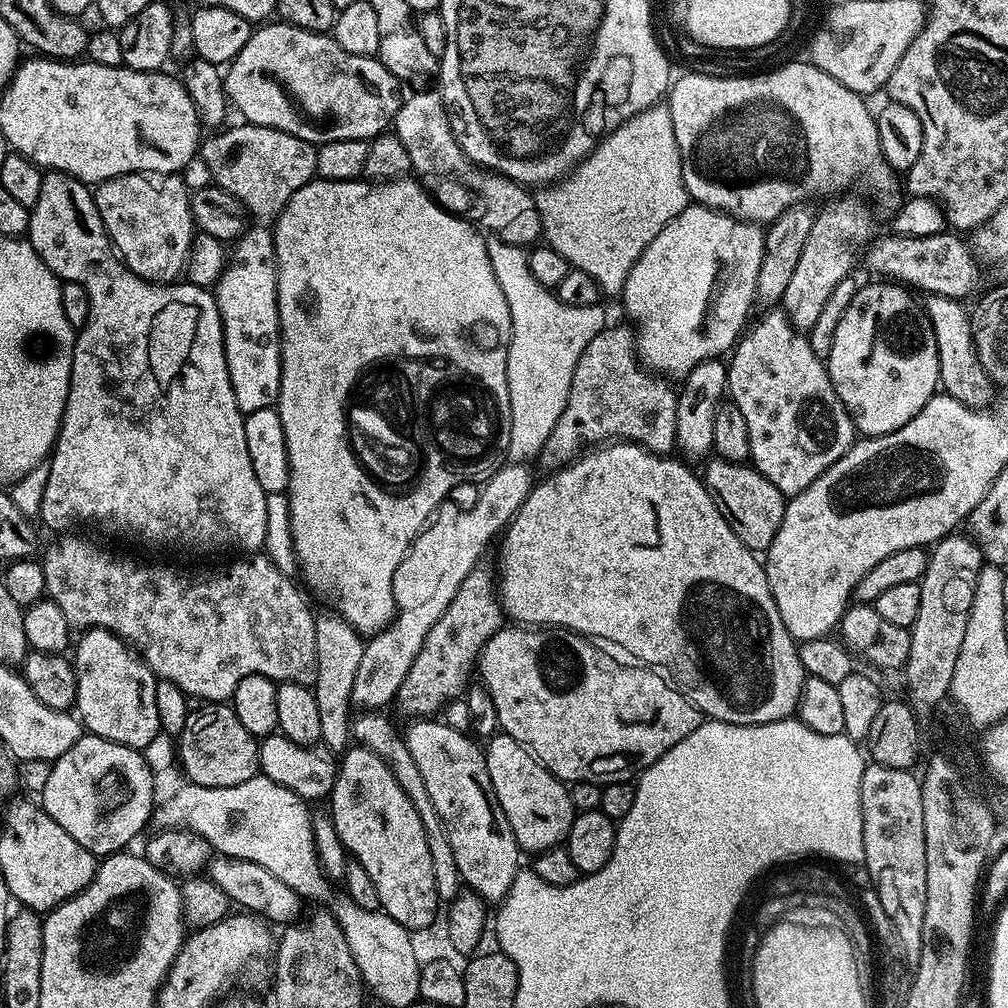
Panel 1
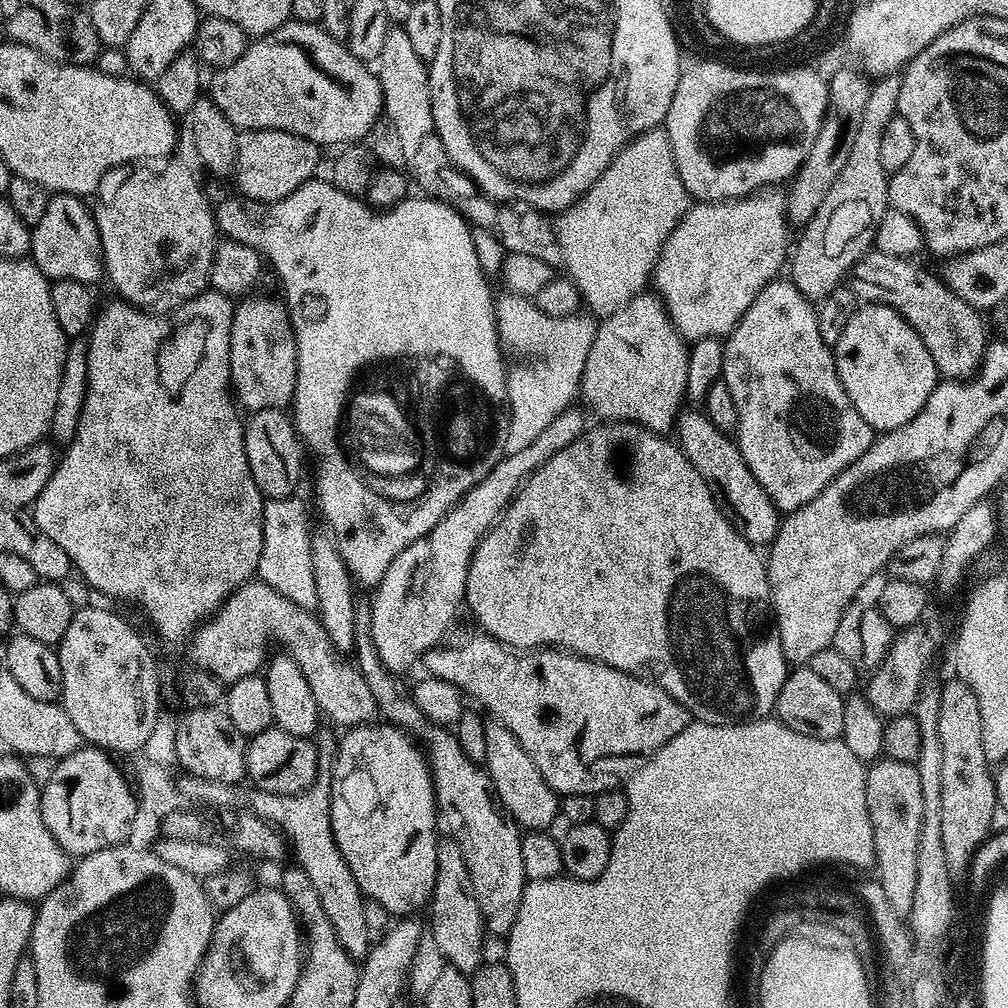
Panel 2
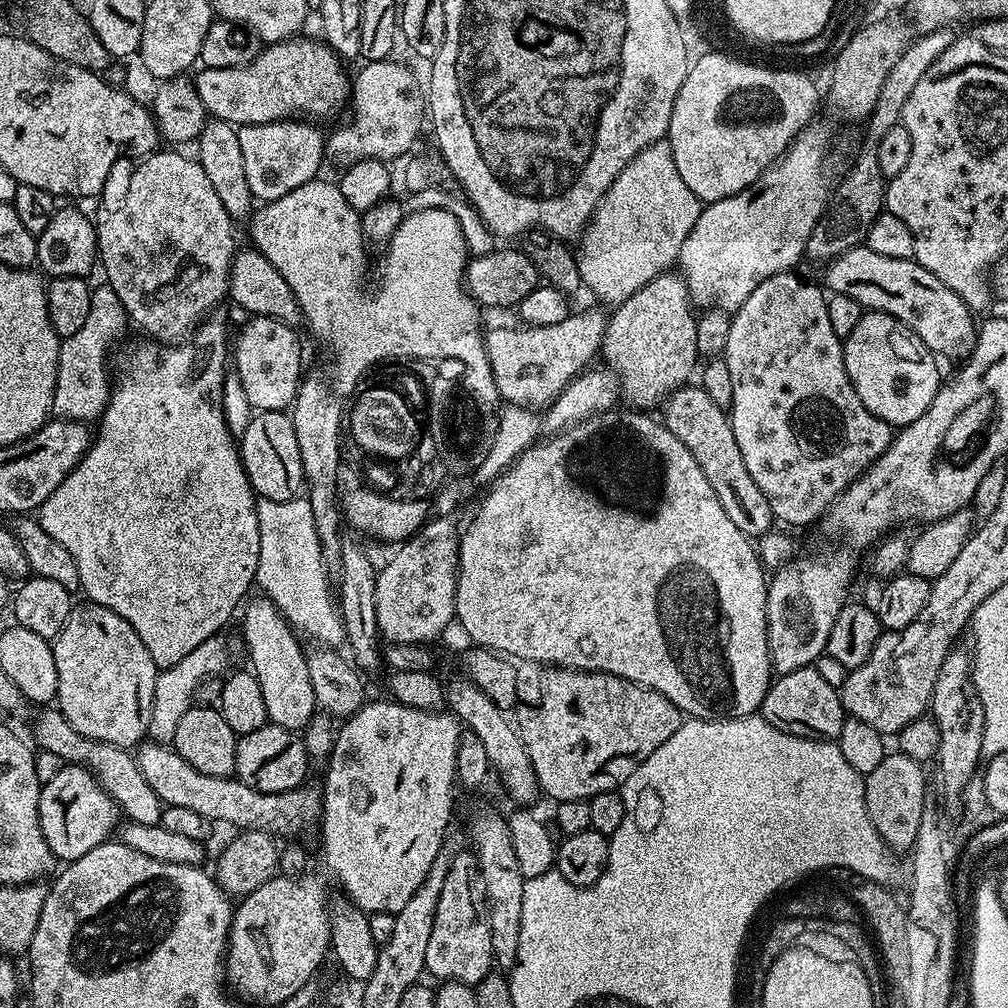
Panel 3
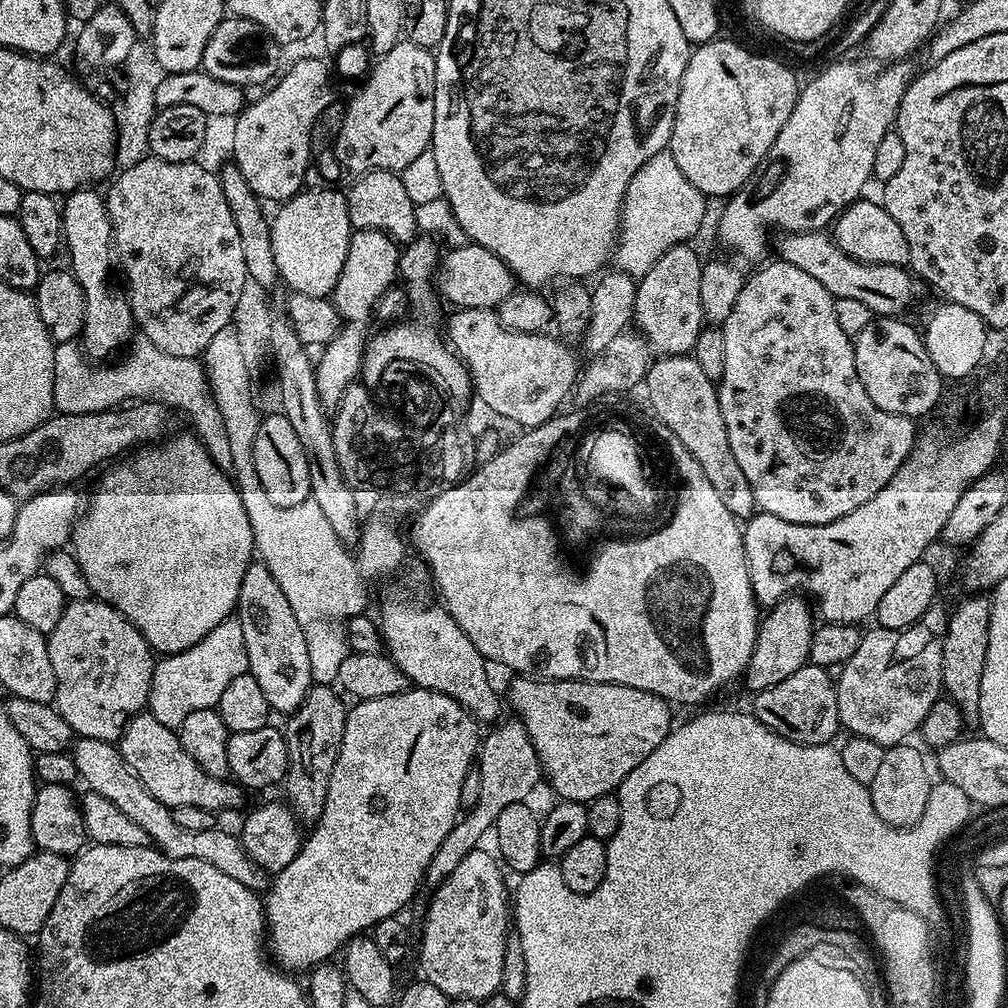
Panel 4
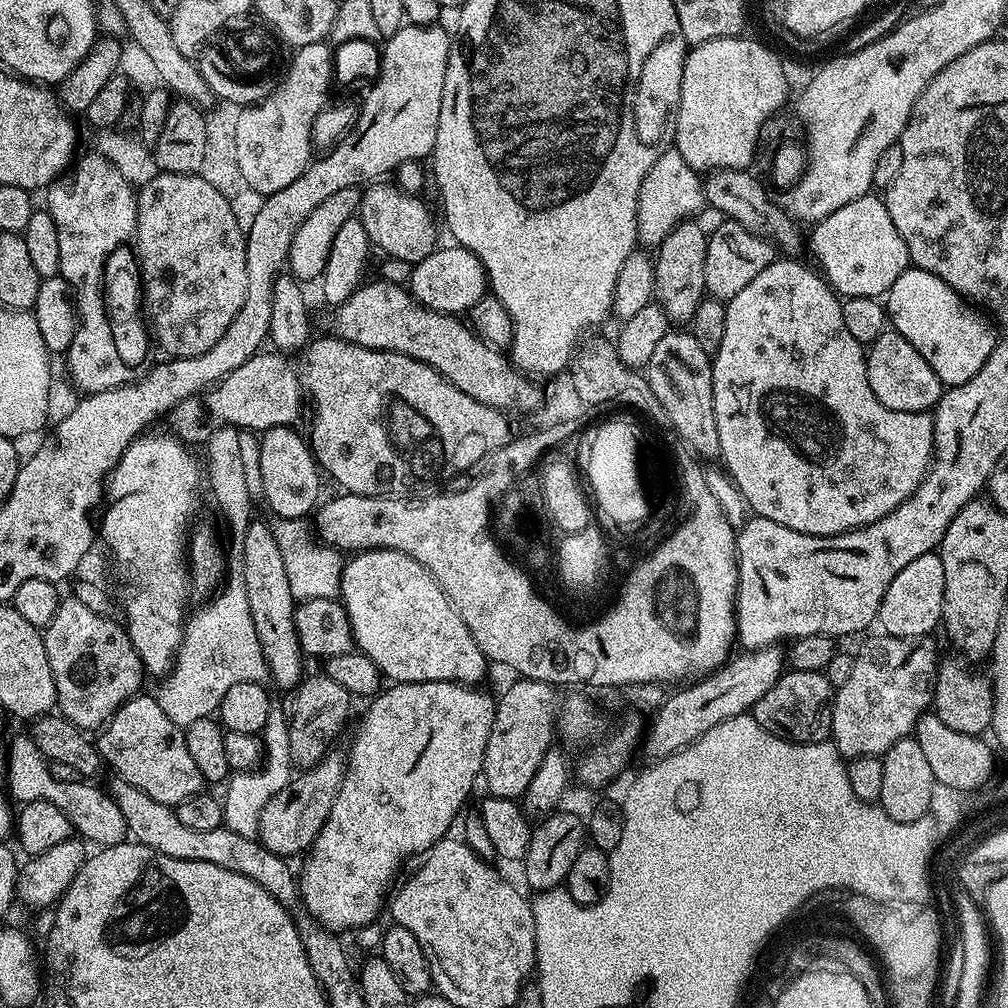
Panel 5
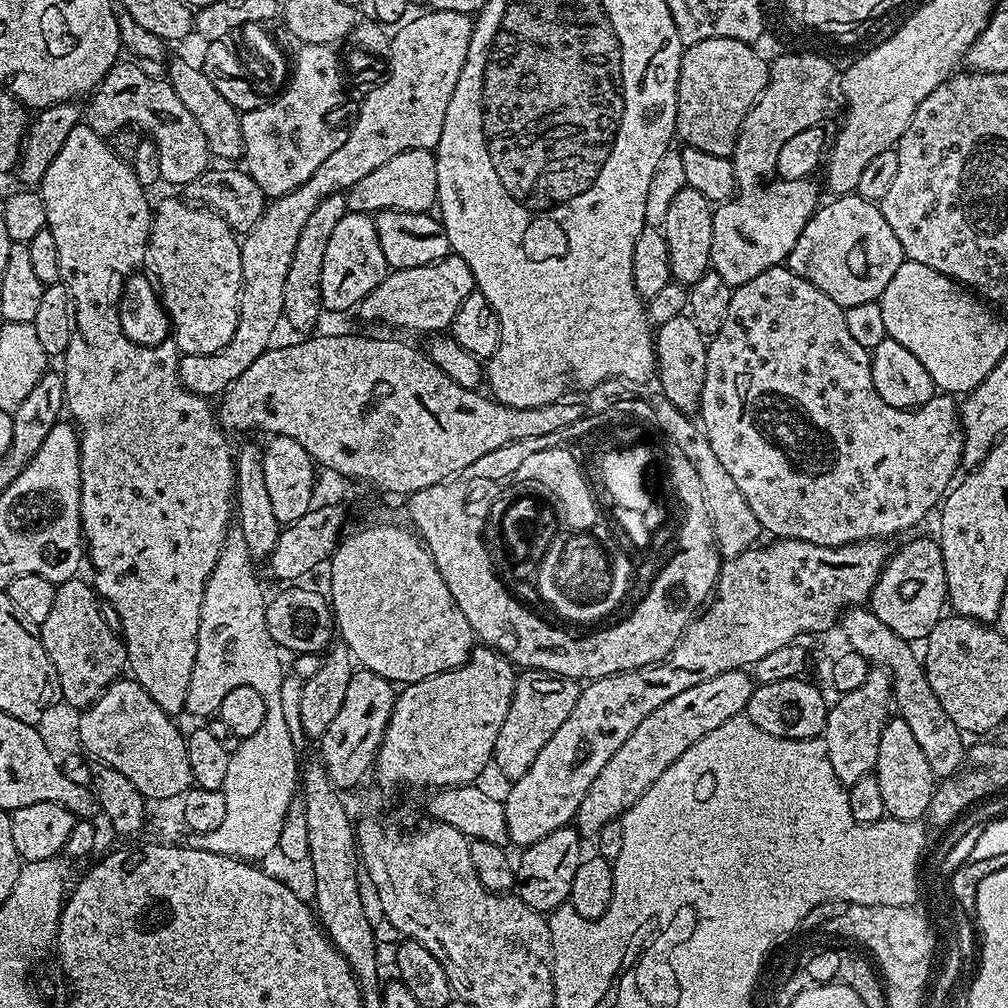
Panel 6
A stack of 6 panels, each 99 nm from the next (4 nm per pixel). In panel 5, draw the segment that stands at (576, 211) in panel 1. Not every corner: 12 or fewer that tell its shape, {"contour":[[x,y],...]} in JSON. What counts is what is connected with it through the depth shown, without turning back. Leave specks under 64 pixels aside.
{"contour":[[668,149],[638,194],[639,243],[705,207],[704,181]]}

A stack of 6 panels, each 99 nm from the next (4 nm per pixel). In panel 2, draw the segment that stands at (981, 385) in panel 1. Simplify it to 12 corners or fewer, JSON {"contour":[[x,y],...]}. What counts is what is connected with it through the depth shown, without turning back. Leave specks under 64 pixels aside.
{"contour":[[867,252],[852,268],[861,301],[889,304],[944,380],[984,363],[983,315],[939,275]]}

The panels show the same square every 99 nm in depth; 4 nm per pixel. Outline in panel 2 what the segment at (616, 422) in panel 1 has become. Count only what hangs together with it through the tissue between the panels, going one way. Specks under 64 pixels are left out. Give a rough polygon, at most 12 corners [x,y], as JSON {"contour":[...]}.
{"contour":[[645,290],[596,325],[582,400],[673,431],[689,345]]}

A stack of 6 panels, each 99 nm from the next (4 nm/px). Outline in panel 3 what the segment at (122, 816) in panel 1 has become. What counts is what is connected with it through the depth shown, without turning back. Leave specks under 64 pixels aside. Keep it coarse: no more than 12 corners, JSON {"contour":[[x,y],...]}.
{"contour":[[79,764],[42,785],[38,810],[53,857],[82,858],[122,813]]}

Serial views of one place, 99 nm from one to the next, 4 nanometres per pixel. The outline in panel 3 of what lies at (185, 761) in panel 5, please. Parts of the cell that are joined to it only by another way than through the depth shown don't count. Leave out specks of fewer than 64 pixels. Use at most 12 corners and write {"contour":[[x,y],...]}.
{"contour":[[167,744],[136,765],[164,806],[236,830],[300,838],[322,820],[319,787],[259,792],[202,774]]}

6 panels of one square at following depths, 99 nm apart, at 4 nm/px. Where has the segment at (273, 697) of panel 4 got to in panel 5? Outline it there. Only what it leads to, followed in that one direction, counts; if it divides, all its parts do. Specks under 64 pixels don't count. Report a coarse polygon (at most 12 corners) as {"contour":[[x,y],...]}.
{"contour":[[249,523],[240,573],[271,683],[295,689],[306,661],[298,604],[271,523]]}

